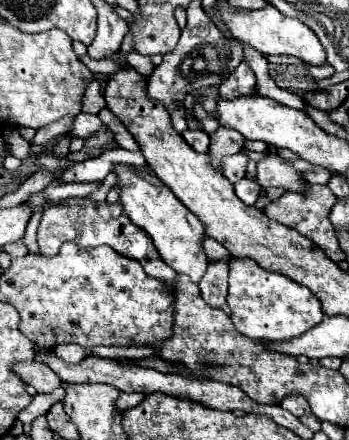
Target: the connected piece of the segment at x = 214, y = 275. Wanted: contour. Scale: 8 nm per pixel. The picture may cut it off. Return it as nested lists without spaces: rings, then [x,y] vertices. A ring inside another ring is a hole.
[[[212,261],[206,275],[198,283],[202,299],[214,307],[220,309],[226,305],[228,295],[228,261]]]

